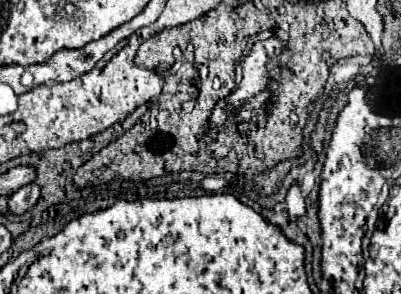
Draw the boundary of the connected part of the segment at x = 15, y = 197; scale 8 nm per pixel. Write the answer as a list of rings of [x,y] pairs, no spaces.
[[[29,183],[29,185],[21,187],[19,191],[15,191],[9,197],[9,209],[11,209],[11,213],[15,213],[15,215],[25,213],[27,209],[31,209],[37,203],[39,195],[41,195],[41,191],[39,191],[39,185],[35,185],[35,183]]]

